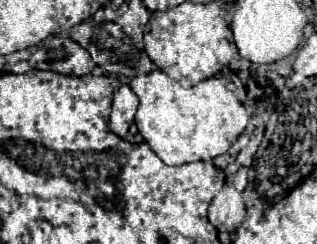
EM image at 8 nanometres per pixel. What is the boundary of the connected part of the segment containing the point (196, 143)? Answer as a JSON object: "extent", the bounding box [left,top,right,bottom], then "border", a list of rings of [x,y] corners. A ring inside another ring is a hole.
{"extent":[129,70,247,166],"border":[[[153,70],[131,78],[129,86],[139,96],[139,110],[135,114],[139,134],[167,166],[211,162],[225,154],[247,126],[245,106],[215,76],[193,88],[181,88],[165,72]]]}

